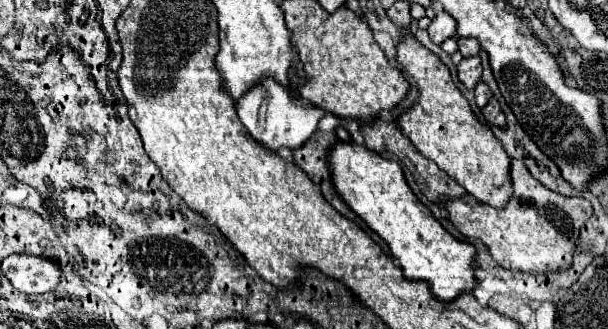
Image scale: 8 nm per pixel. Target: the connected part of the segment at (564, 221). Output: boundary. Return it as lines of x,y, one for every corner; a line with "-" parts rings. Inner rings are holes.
512,160
514,196
506,208
492,208
470,194
448,200
444,208
450,212
452,224
468,238
482,240
490,256
506,270
520,270
530,274
562,272
572,266
572,250
578,244
580,228
592,216
592,206
586,198
568,198
538,184
530,176
522,160

